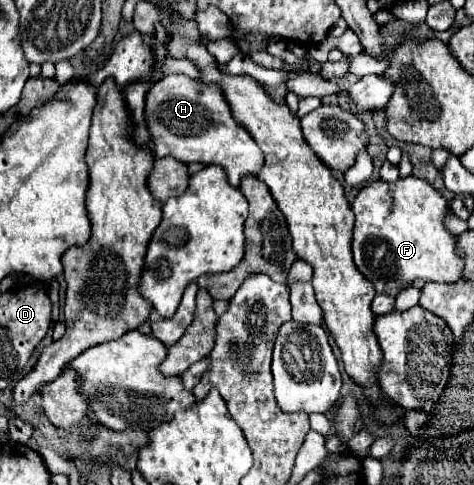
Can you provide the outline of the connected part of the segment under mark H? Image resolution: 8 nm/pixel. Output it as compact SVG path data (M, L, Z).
M166 75L158 83L152 85L146 99L146 123L154 141L154 155L156 157L174 157L182 163L204 163L204 165L220 165L226 169L228 181L232 187L240 185L240 179L246 175L258 175L260 167L264 165L264 155L252 135L236 123L228 101L222 95L220 85L216 83L202 83L200 79L190 79L186 75Z

